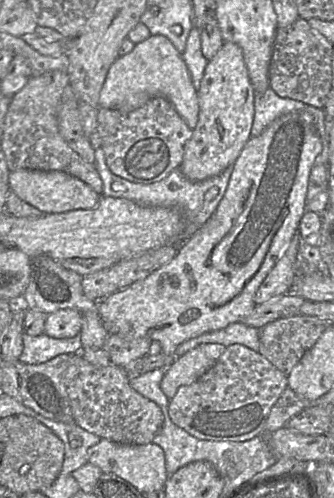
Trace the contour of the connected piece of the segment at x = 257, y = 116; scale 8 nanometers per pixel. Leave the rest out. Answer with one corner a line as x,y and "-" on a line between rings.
270,88
263,93
255,93
251,137
259,136
278,117
310,106
291,98
280,97

